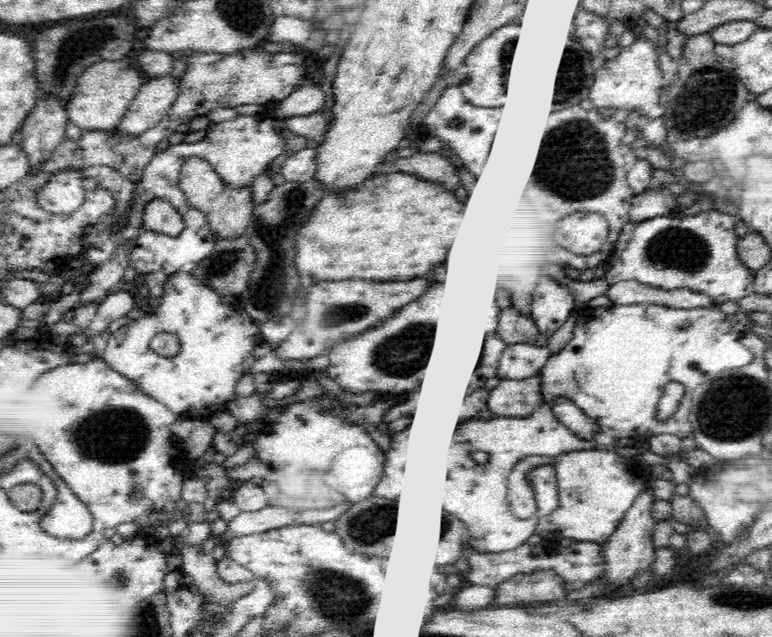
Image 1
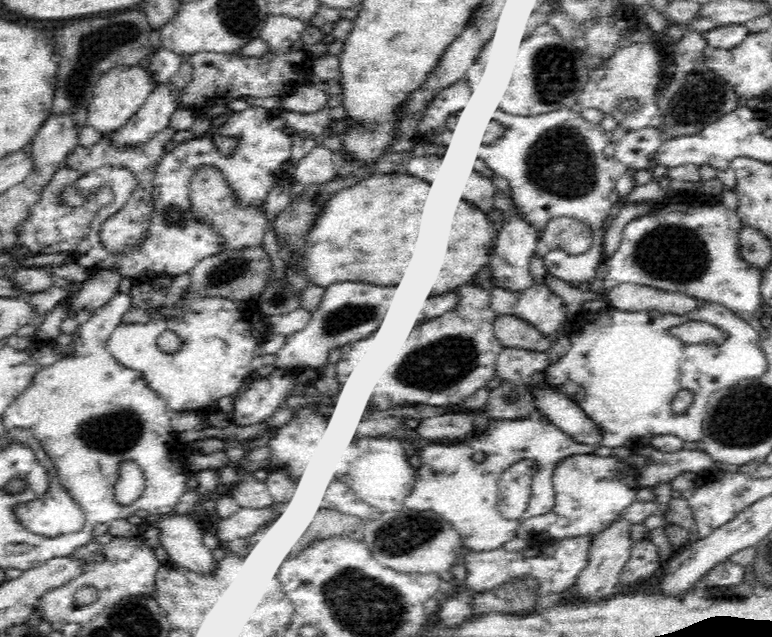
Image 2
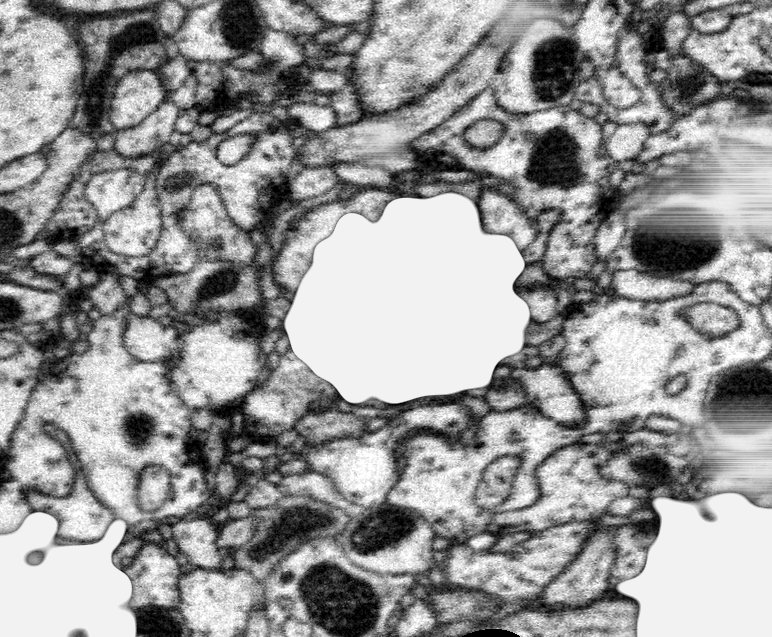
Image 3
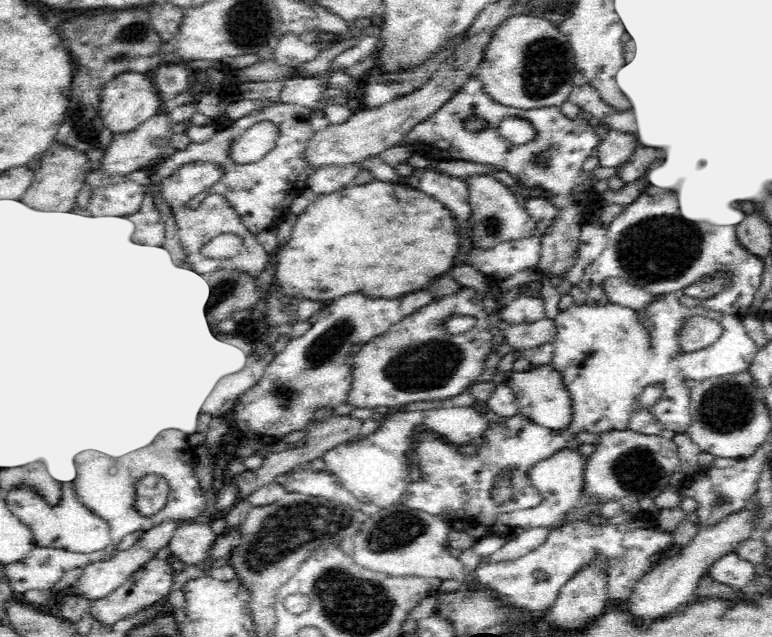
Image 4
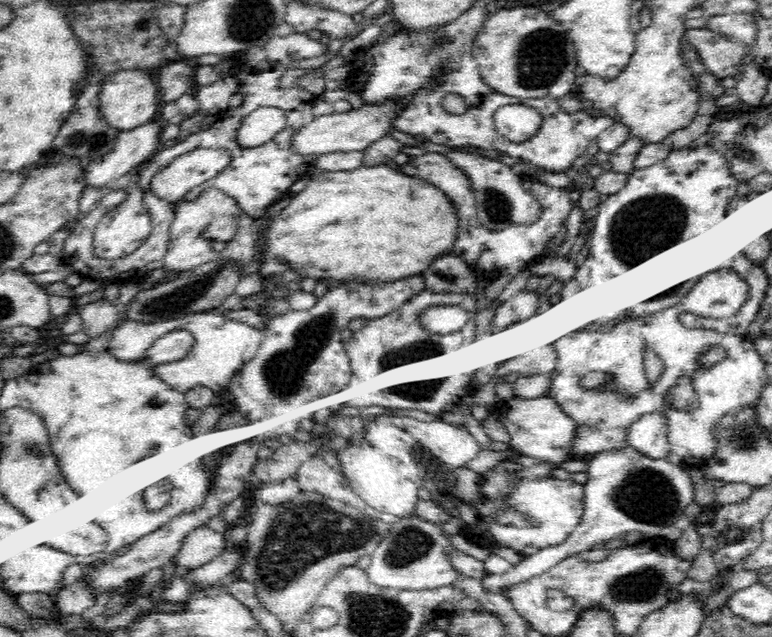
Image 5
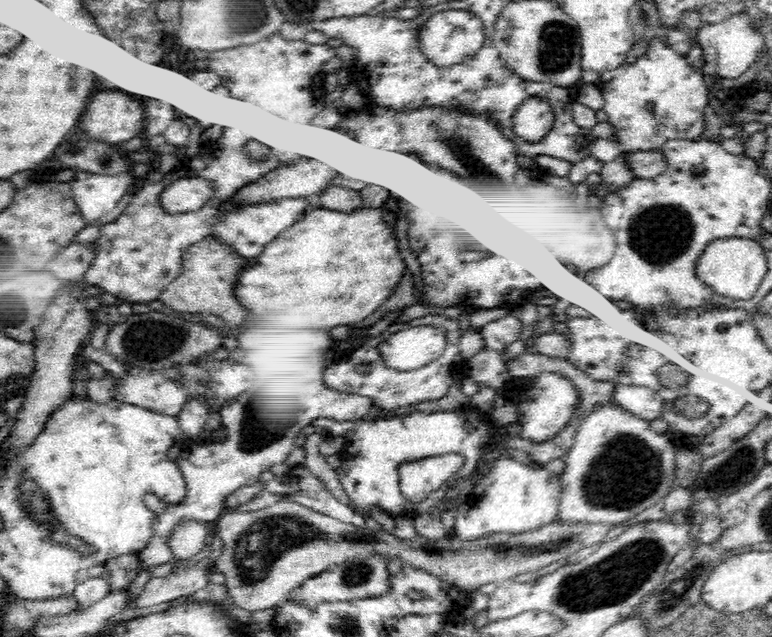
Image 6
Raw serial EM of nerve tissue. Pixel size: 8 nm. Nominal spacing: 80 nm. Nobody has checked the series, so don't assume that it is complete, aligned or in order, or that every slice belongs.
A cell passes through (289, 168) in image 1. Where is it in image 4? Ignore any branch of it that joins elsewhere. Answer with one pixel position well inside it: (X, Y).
(327, 179)

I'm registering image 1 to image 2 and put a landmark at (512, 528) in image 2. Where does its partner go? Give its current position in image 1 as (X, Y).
(524, 528)

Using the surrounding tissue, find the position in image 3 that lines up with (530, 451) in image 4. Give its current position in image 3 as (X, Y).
(531, 447)

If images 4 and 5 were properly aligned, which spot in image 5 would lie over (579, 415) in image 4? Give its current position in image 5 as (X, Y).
(578, 444)

